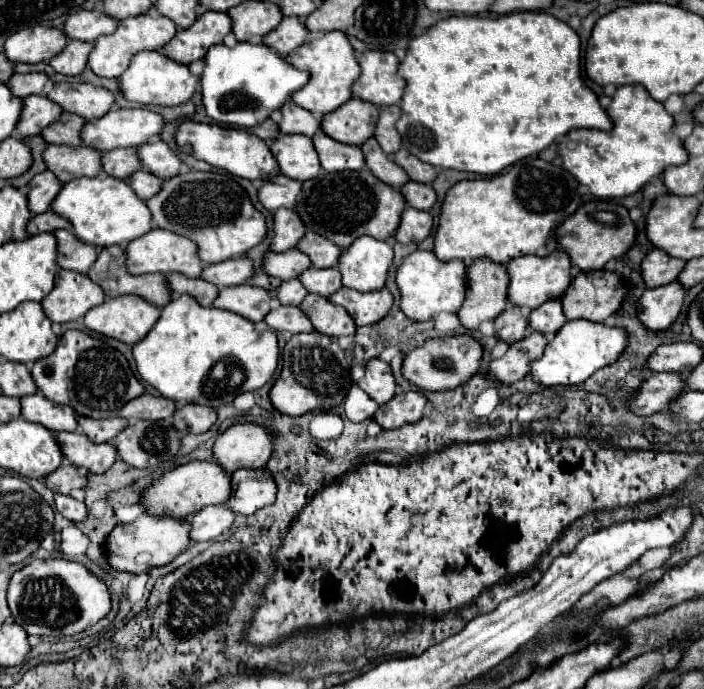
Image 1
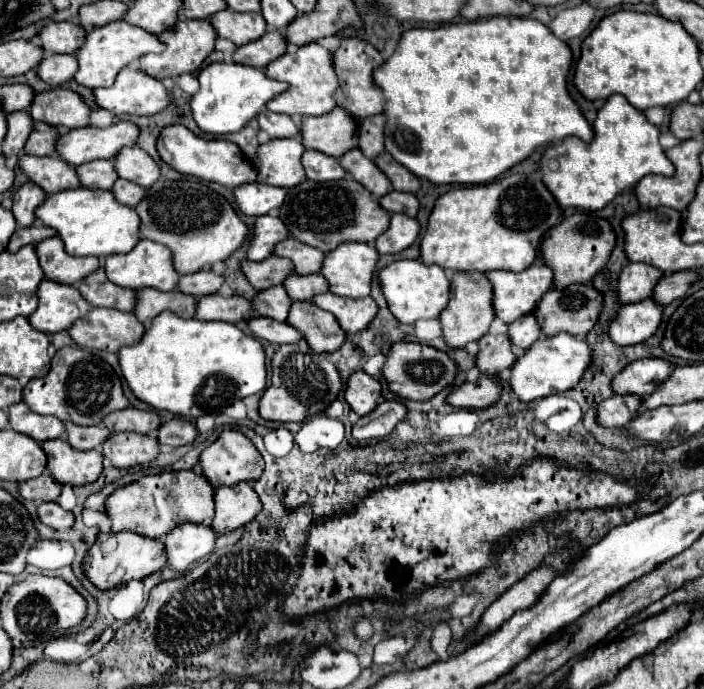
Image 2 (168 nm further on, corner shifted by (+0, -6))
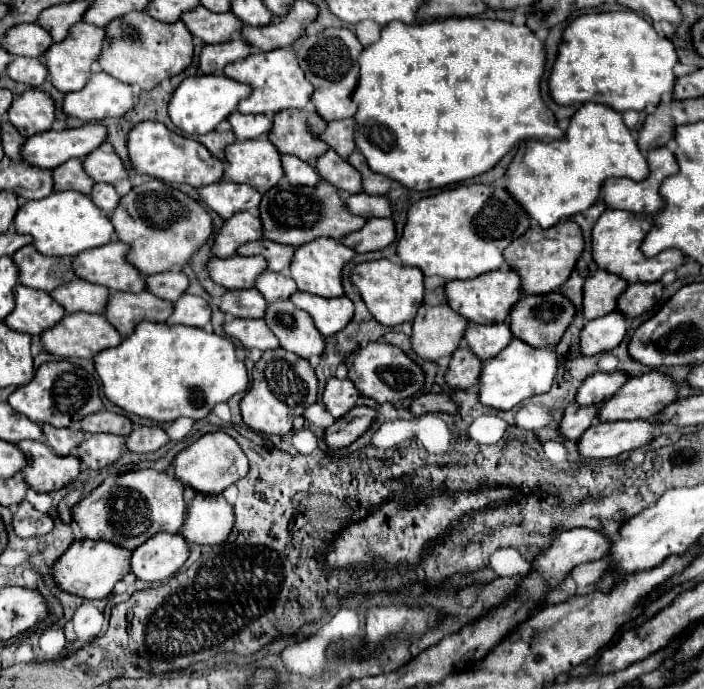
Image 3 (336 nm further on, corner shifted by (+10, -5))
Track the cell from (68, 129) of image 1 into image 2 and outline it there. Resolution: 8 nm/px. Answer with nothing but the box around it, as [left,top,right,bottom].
[24,122,58,156]

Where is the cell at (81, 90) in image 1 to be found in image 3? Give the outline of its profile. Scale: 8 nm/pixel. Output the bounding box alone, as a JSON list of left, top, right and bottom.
[8,89,56,137]

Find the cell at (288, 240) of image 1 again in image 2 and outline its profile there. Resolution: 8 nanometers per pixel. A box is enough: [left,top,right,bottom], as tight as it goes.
[248,216,288,260]

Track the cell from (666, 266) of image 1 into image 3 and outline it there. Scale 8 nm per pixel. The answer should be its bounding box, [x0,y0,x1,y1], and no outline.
[584,271,628,319]

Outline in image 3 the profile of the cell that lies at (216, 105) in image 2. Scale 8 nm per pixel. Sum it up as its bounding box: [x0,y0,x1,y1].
[168,75,252,135]

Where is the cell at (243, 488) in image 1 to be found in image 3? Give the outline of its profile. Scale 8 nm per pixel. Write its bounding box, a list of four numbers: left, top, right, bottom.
[182,493,236,545]

